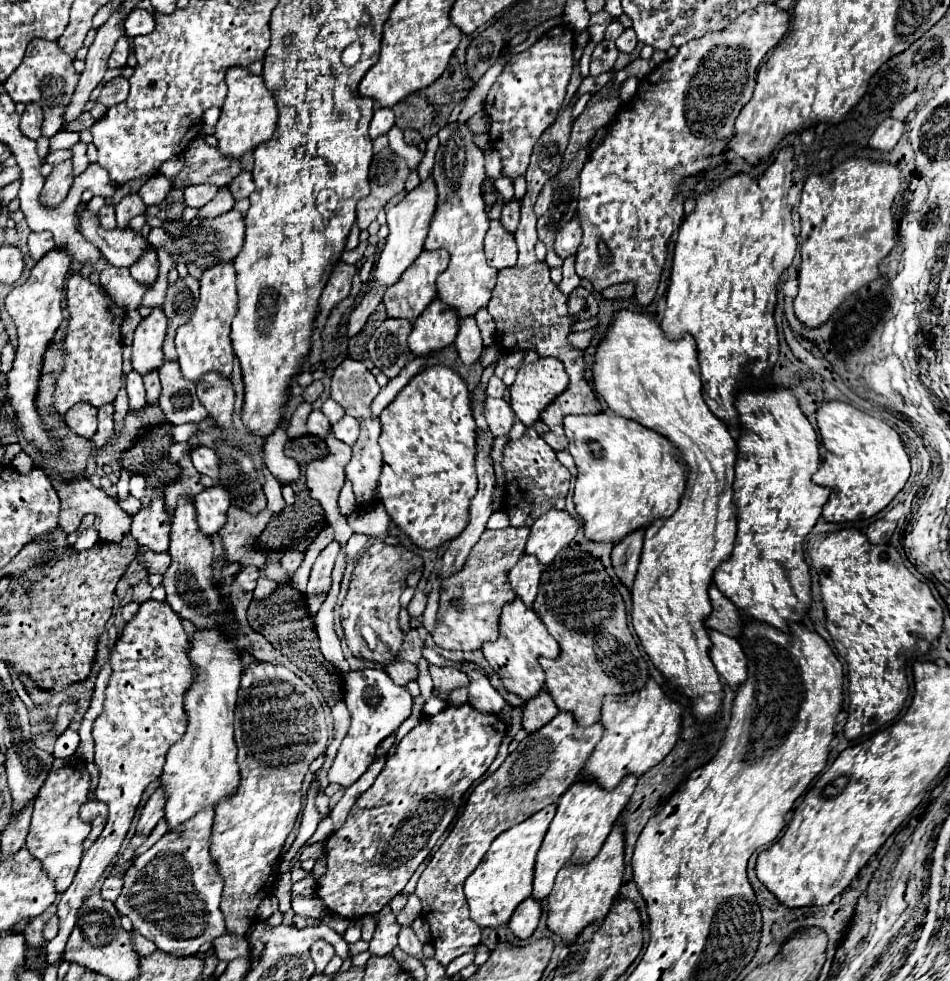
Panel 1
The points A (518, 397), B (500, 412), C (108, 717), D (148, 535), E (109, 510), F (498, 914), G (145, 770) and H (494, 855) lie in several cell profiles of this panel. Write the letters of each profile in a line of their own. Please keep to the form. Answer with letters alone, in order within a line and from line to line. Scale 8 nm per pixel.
A
B
C G
D
E
F H

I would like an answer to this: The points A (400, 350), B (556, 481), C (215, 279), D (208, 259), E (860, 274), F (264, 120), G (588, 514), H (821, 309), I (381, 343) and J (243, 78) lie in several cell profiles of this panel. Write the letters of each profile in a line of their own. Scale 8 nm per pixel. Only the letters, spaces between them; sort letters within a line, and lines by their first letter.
A I
B
C
D
E H
F J
G

